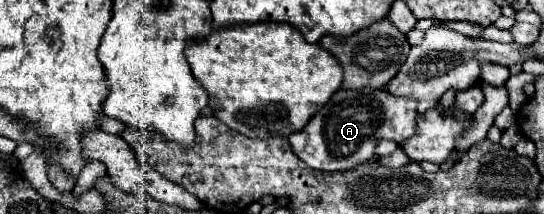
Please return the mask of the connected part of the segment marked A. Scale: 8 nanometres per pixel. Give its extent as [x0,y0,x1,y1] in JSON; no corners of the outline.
[289,89,417,171]

